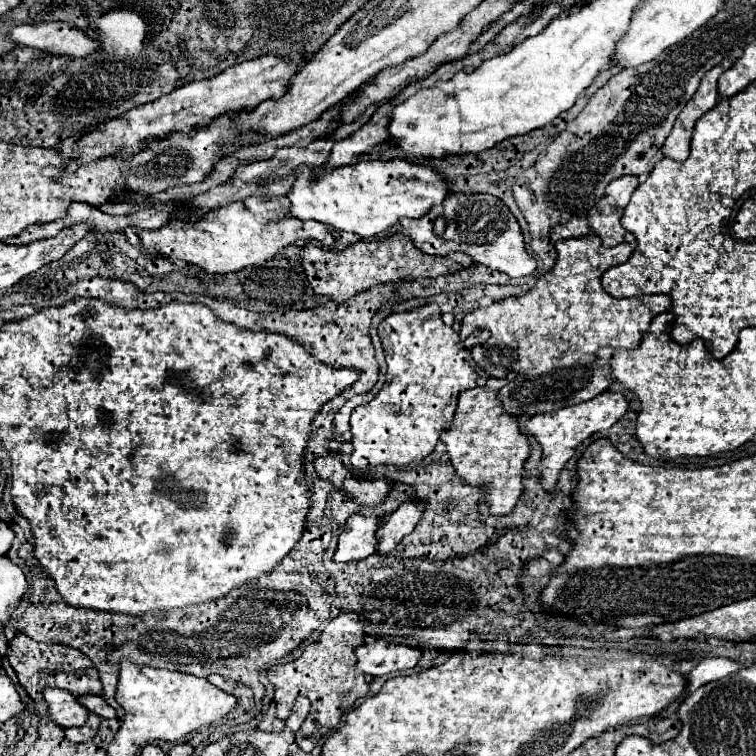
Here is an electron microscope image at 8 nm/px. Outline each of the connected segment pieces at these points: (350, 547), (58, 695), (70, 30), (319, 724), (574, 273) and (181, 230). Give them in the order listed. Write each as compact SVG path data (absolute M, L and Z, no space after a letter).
M359 514L351 516L345 522L343 532L339 534L333 560L335 562L359 562L375 554L375 544L377 544L375 532L379 526L381 526L379 518L367 518Z
M49 688L49 690L43 690L43 698L49 706L51 718L63 728L83 726L89 718L89 710L85 710L85 706L81 706L77 698L67 690Z
M71 22L19 24L9 32L9 36L19 46L37 48L55 56L85 56L93 54L99 46Z
M353 612L339 614L329 622L327 630L333 630L333 638L337 644L309 644L301 658L287 664L271 666L267 672L269 682L275 686L275 704L277 704L275 716L279 720L289 718L297 696L307 696L311 700L309 718L305 720L305 726L301 726L301 730L297 732L295 740L303 752L311 752L317 746L317 734L329 736L331 732L335 732L349 706L353 706L355 702L369 694L369 682L365 680L365 674L361 674L355 666L357 664L355 648L361 646L365 638L357 614Z
M589 234L575 240L561 240L555 248L555 266L525 296L493 302L473 312L479 328L495 332L485 346L473 346L471 356L475 364L493 378L517 372L517 378L497 394L511 416L553 412L605 392L613 378L609 366L595 352L605 346L619 350L637 348L649 322L671 306L671 298L665 294L613 300L601 288L601 274L613 264L627 262L631 256L633 250L629 244L605 248L599 236Z
M245 198L225 208L193 220L175 220L159 230L139 230L143 248L157 250L161 256L179 258L211 274L229 274L247 266L261 266L279 250L295 242L317 242L323 248L335 246L329 226L313 220L299 220L289 214L289 198Z

